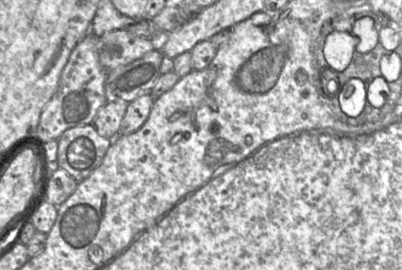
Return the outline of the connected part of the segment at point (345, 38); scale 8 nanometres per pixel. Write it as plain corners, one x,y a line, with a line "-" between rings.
330,32
323,42
323,54
328,66
336,71
344,71
351,62
352,52
358,40
347,32

